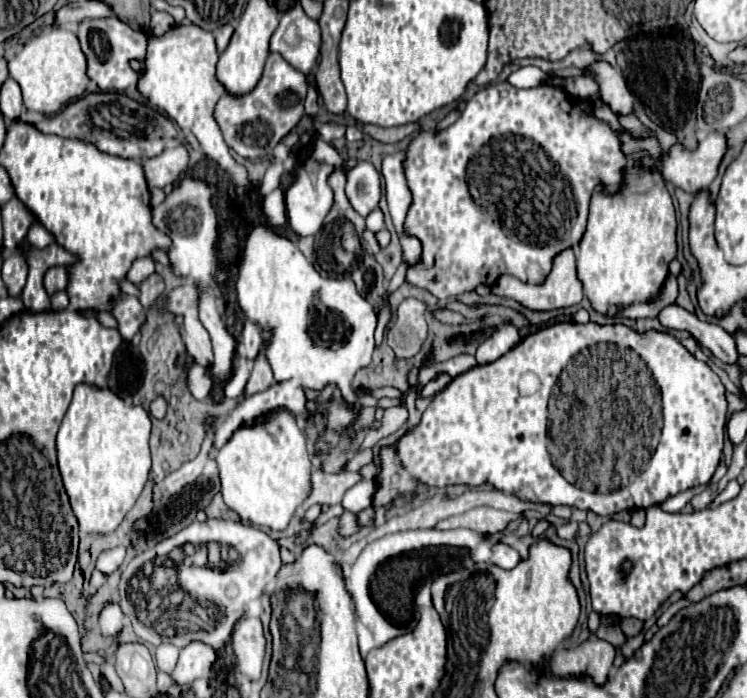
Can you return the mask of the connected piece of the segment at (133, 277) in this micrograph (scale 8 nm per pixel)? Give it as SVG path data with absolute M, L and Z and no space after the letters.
M140 257L132 263L126 277L128 277L128 281L136 283L136 281L142 281L144 277L148 277L150 273L154 273L154 261L150 257Z

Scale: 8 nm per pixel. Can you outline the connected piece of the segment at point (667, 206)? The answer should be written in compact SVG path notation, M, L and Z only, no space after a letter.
M628 165L624 169L624 183L618 193L606 193L602 185L598 185L590 199L590 217L588 227L578 243L576 265L578 279L584 285L584 295L590 299L592 307L598 313L606 313L610 305L632 305L650 299L656 295L668 275L668 263L676 257L676 215L672 197L658 173L654 169L646 169L644 165Z

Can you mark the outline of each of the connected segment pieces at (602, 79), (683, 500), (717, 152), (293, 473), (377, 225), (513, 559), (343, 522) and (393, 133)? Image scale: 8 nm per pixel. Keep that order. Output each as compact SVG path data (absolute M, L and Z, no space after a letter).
M592 61L584 67L584 75L590 75L600 91L600 99L612 109L614 115L632 115L636 99L622 77L622 71L608 61Z
M701 485L700 487L694 487L688 491L679 493L674 497L668 498L666 501L661 503L660 508L669 513L677 513L682 510L682 508L690 502L690 499L699 493L701 493L706 488L705 485Z
M710 133L704 141L700 141L696 151L686 151L682 145L676 145L670 155L664 155L662 161L656 163L656 167L662 171L666 181L686 193L696 193L716 179L726 149L726 133Z
M278 409L278 413L266 413L266 417L262 417L262 421L254 421L254 425L244 425L242 429L236 429L230 437L230 441L226 441L226 445L222 445L222 449L218 449L216 453L216 465L218 465L218 473L220 473L220 481L222 481L222 497L224 503L236 511L240 515L240 519L250 521L254 525L264 525L270 527L274 531L280 531L288 525L292 513L296 511L296 507L300 507L300 503L306 499L308 491L310 491L310 455L308 455L308 445L306 445L306 437L302 433L302 429L296 423L296 417L292 413L286 413L286 409Z
M374 209L374 213L370 213L370 215L366 217L366 227L368 227L372 233L384 229L384 215L382 215L380 209Z
M506 543L492 545L492 563L502 569L512 569L520 561L520 555L516 549L512 549Z
M344 513L342 515L342 519L340 519L340 535L350 535L350 533L354 533L354 531L358 531L358 523L356 523L356 517L354 517L354 513Z
M408 123L408 125L402 125L402 127L390 127L390 129L376 127L376 125L364 125L364 133L368 133L370 137L374 137L378 141L384 141L384 143L396 143L396 141L416 133L416 131L418 131L416 123Z

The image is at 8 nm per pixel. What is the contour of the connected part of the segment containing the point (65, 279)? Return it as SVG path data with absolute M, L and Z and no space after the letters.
M68 265L50 267L50 269L46 271L44 289L46 289L46 293L48 293L50 297L56 295L58 291L66 291L66 289L68 289L68 283L70 283L70 267L68 267Z

